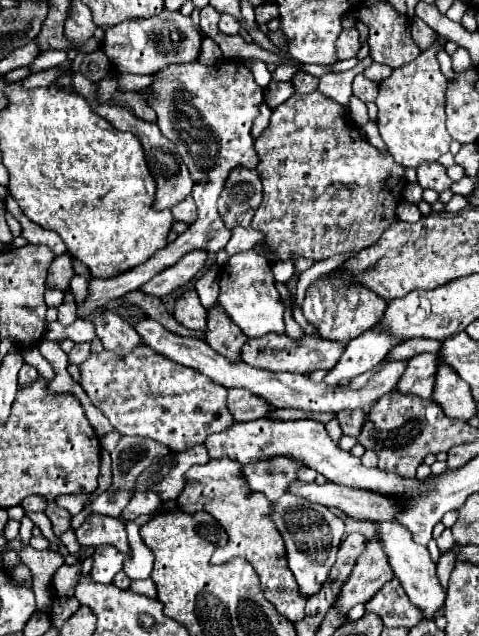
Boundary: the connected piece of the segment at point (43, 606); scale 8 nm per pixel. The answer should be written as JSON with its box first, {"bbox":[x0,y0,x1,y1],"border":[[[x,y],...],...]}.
{"bbox":[19,547,65,612],"border":[[[33,547],[21,549],[19,557],[25,563],[25,567],[29,567],[29,571],[31,571],[37,611],[45,612],[53,605],[53,599],[46,592],[46,586],[52,580],[57,567],[61,567],[65,559],[61,553],[37,551]]]}

